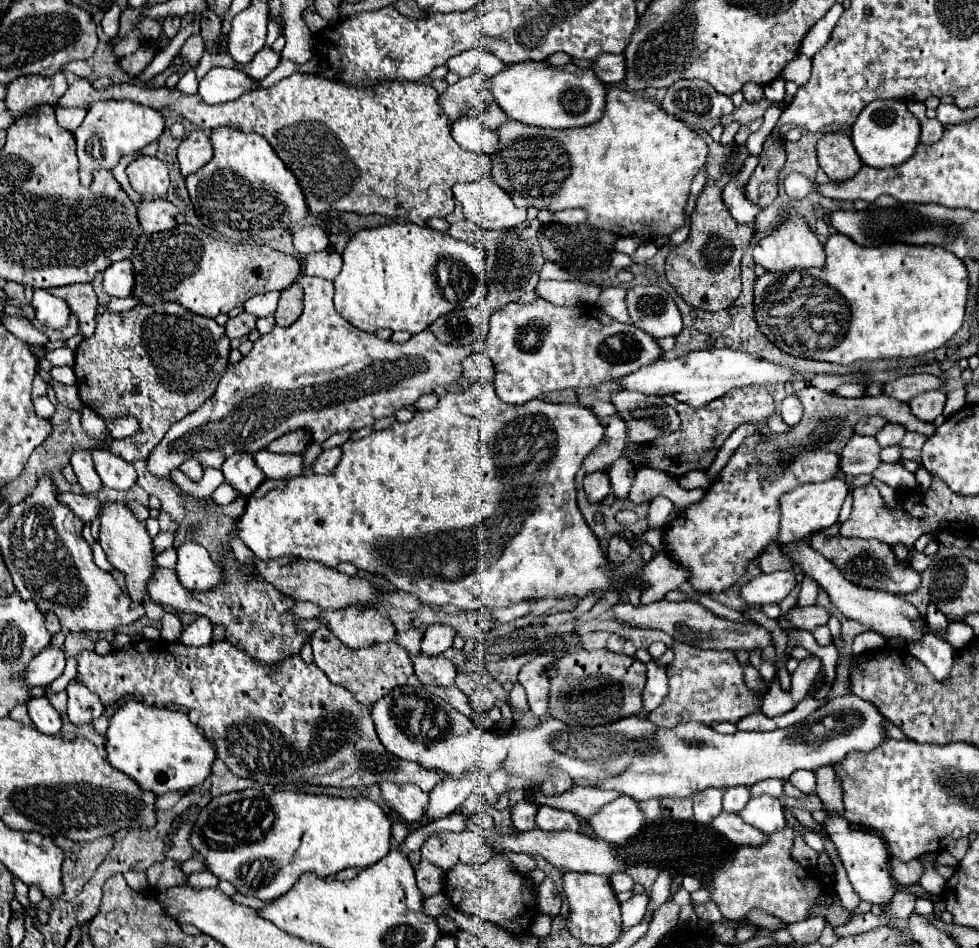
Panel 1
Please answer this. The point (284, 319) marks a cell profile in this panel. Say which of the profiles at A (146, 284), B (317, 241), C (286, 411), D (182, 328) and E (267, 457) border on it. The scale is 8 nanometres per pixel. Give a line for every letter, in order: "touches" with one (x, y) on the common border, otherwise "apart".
A: touches (287, 287)
B: apart
C: touches (302, 308)
D: apart
E: apart

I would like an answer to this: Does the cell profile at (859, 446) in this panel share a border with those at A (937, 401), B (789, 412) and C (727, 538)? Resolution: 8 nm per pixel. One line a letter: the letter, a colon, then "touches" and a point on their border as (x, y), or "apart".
A: apart
B: apart
C: touches (843, 448)

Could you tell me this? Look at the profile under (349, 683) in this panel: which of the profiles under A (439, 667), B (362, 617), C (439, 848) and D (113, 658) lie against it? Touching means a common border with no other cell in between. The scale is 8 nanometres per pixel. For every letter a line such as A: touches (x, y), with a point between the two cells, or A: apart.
A: touches (412, 664)
B: touches (352, 647)
C: apart
D: touches (340, 685)

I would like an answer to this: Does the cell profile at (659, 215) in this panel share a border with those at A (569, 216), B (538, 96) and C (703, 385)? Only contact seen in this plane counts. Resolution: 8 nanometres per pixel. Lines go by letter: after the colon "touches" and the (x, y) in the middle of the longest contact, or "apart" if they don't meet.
A: touches (573, 208)
B: touches (568, 127)
C: apart

